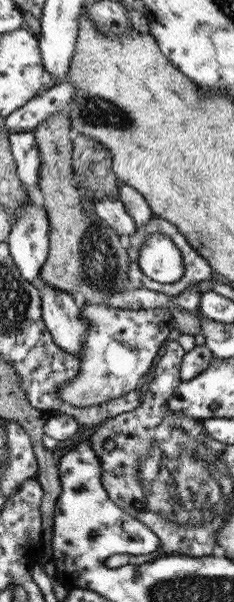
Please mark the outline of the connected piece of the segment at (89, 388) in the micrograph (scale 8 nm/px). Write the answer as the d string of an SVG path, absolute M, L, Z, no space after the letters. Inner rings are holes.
M84 303L80 311L89 327L83 350L78 357L80 372L72 380L65 381L57 394L70 405L80 407L120 399L134 391L150 371L158 351L162 349L162 343L175 326L173 316L166 307L129 311Z

